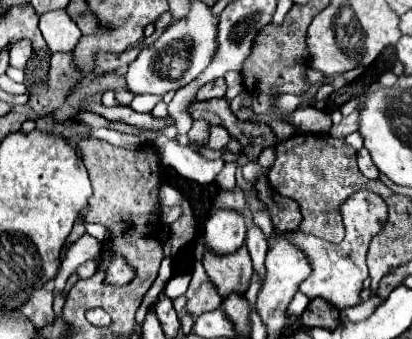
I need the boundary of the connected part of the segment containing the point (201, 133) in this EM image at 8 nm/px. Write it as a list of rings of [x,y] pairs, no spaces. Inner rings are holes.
[[[193,120],[192,128],[188,134],[190,141],[204,144],[208,139],[208,130],[210,126],[210,123],[206,122],[206,120]]]

